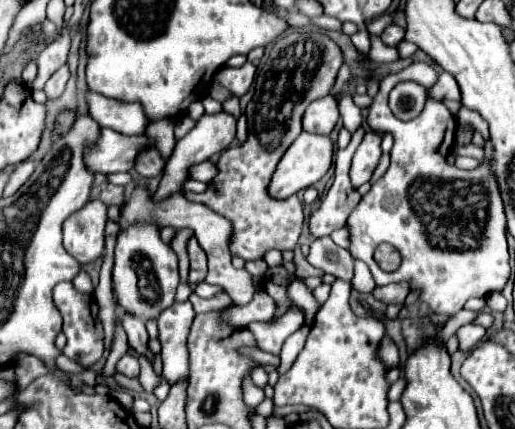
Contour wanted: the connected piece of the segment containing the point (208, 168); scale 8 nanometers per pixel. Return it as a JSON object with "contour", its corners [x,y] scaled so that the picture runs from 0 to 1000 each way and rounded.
{"contour":[[[410,375],[383,380],[383,385],[367,389],[367,413],[383,417],[383,422],[394,422],[394,427],[406,427],[417,408],[421,408],[421,394],[417,394],[417,385]]]}

